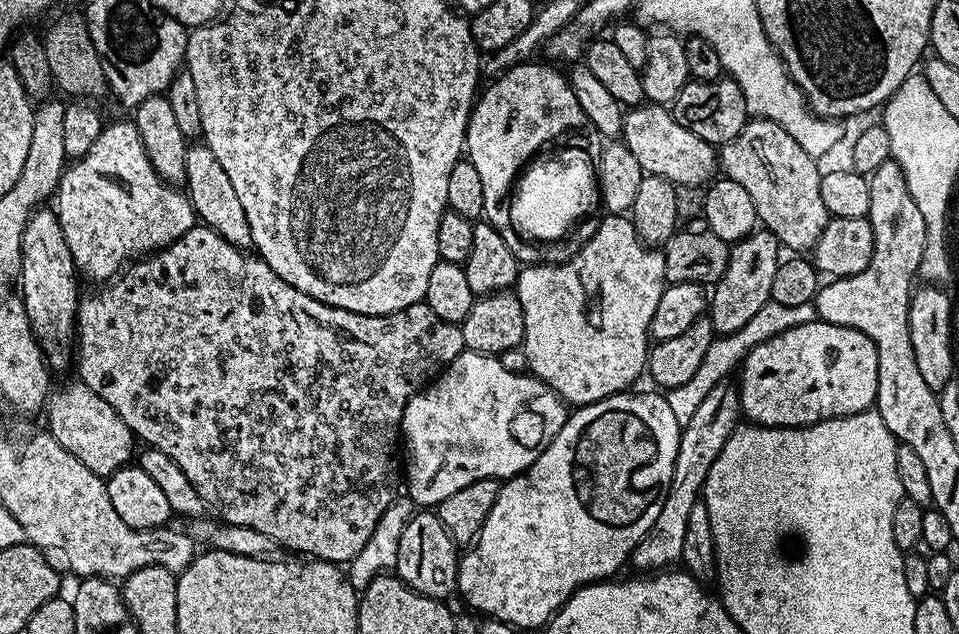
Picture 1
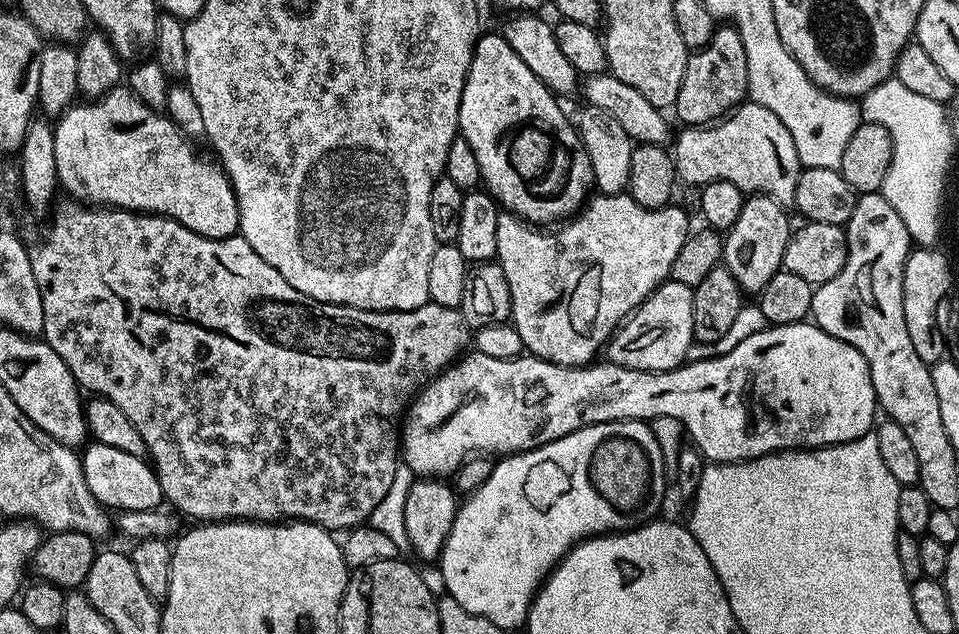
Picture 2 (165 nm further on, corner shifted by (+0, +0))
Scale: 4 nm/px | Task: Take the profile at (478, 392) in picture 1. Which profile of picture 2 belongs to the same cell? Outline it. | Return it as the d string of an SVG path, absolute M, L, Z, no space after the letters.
M801 322L799 324L777 324L763 328L758 334L750 334L734 350L721 356L699 358L691 364L685 362L678 368L665 372L647 372L646 370L630 370L626 366L618 366L611 362L593 362L579 368L567 368L561 364L552 364L539 356L521 354L515 360L502 358L486 358L486 354L473 351L472 356L465 355L444 369L435 380L431 380L425 388L421 388L413 399L402 421L402 460L410 470L420 478L448 478L468 459L470 454L511 454L513 452L528 452L531 448L541 448L543 444L554 442L566 434L576 432L591 424L601 424L611 420L643 420L651 422L657 416L673 416L683 425L683 431L690 437L691 443L705 458L713 464L739 464L741 460L753 460L759 456L768 456L772 452L787 452L797 448L825 448L831 444L845 444L851 440L862 438L867 432L873 431L878 420L878 405L874 382L870 378L868 359L854 346L845 340L826 334L823 328L817 328L815 323Z

